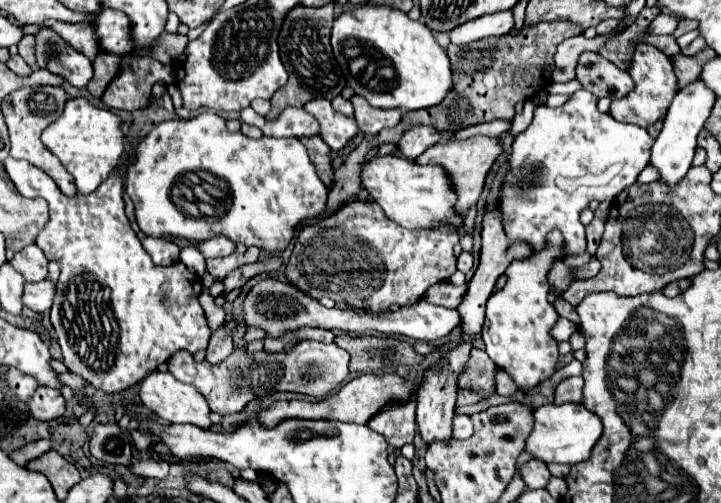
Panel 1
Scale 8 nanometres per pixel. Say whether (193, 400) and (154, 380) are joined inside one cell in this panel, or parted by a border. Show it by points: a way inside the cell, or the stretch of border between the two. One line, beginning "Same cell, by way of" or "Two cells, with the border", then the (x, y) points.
Same cell, by way of (173, 397)

